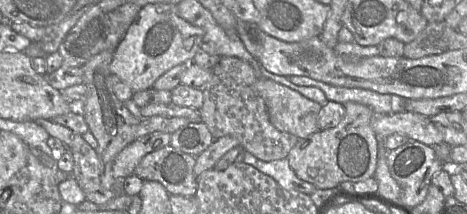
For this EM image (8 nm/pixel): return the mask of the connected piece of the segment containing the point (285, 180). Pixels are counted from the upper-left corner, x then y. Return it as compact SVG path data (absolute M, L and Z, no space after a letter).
M243 147L244 161L255 167L263 174L273 178L282 188L286 190L295 190L307 195L311 195L317 189L313 184L299 179L294 171L290 168L286 158L275 161L262 161L248 152Z

